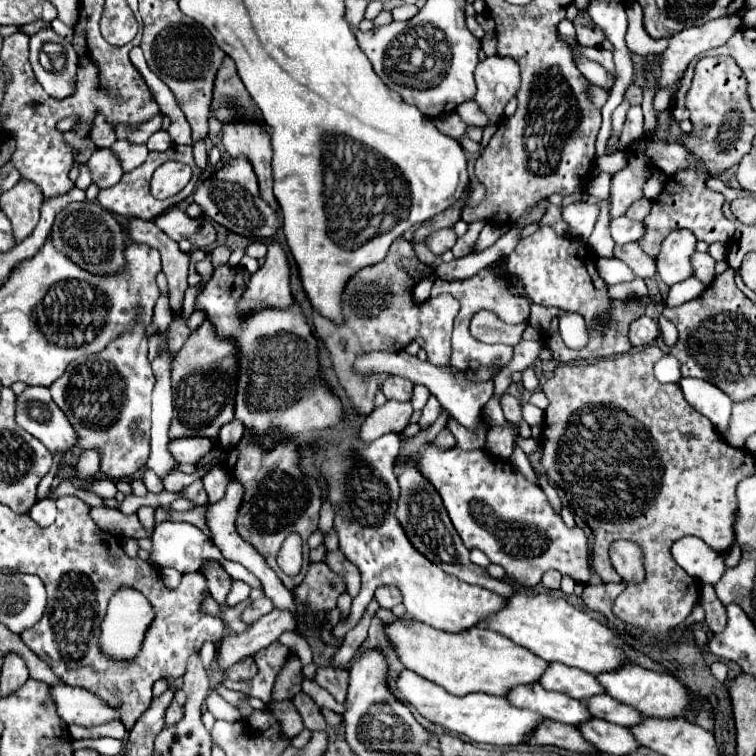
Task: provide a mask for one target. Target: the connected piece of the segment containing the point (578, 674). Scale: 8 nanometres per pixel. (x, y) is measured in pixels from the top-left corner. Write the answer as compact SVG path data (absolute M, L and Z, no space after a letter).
M551 663L539 683L549 691L561 691L579 701L607 693L593 675L583 673L575 667L561 665L561 663Z

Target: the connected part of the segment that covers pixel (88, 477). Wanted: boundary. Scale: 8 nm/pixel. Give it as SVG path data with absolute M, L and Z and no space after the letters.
M83 451L77 461L77 477L85 481L93 481L99 473L99 453L95 451Z

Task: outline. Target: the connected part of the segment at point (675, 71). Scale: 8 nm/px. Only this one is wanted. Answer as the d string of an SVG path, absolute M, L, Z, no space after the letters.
M727 15L673 35L669 47L661 55L661 87L673 85L685 73L693 57L701 51L721 47L739 27L741 19L737 15Z

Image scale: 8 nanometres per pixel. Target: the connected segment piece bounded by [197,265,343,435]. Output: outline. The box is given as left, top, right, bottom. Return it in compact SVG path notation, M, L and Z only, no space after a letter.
M221 265L213 271L209 283L203 293L199 293L197 303L205 309L209 321L217 327L219 337L231 337L239 347L239 385L237 385L237 401L235 401L235 417L243 421L253 431L265 431L269 427L281 427L281 431L291 435L301 435L307 431L321 431L331 425L343 421L343 407L339 397L335 397L319 377L319 361L317 361L317 339L311 335L311 329L301 313L301 307L293 303L287 311L263 309L249 317L237 315L237 303L247 287L249 273L241 267Z

